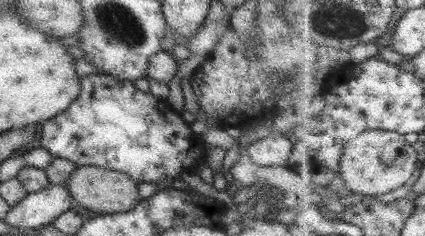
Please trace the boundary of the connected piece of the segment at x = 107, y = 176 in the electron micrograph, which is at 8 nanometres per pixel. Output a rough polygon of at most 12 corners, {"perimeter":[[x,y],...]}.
{"perimeter":[[77,166],[66,180],[74,203],[111,214],[140,201],[129,175]]}

